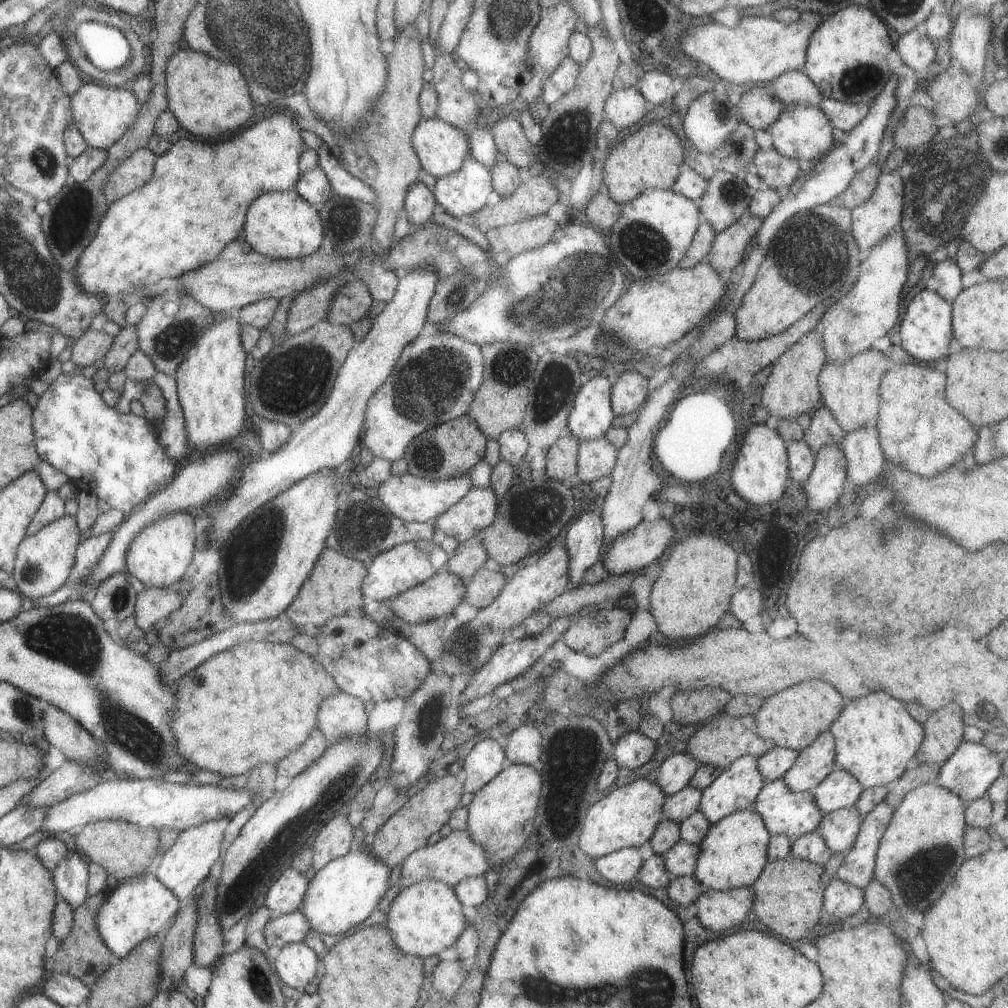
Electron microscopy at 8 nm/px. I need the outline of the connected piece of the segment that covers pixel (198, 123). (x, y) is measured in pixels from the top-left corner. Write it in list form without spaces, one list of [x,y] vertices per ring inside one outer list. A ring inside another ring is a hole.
[[[190,47],[180,49],[168,59],[165,79],[167,110],[156,119],[153,134],[169,138],[182,126],[198,138],[224,136],[240,130],[252,116],[246,80],[232,63],[219,61]]]

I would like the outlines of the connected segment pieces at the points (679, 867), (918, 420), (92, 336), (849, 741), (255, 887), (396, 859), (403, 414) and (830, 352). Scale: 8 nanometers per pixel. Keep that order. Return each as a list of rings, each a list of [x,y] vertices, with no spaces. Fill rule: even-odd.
[[[682,840],[678,841],[662,855],[666,870],[672,877],[692,876],[699,852],[699,845],[688,844]]]
[[[916,362],[900,364],[884,374],[876,427],[886,460],[928,478],[958,462],[972,448],[976,430],[946,402],[944,388],[946,376],[942,372]]]
[[[86,329],[71,346],[71,361],[80,366],[99,365],[100,360],[107,353],[113,343],[114,336],[104,331]]]
[[[870,692],[852,700],[830,725],[829,731],[835,740],[835,769],[849,772],[863,789],[888,785],[896,780],[909,768],[911,758],[921,747],[925,737],[924,727],[908,714],[906,706],[884,692]]]
[[[350,736],[330,744],[311,765],[296,775],[284,790],[268,794],[237,838],[221,854],[222,873],[217,884],[216,912],[221,931],[246,920],[258,896],[262,896],[291,858],[307,847],[319,828],[339,814],[348,800],[361,799],[362,787],[384,756],[378,739]]]
[[[452,774],[430,781],[417,793],[410,793],[408,802],[369,840],[376,860],[381,860],[393,869],[398,864],[402,864],[412,852],[425,847],[428,838],[438,832],[447,823],[452,812],[460,806],[463,793],[463,784]]]
[[[443,332],[430,336],[418,335],[398,357],[390,376],[370,397],[365,410],[363,432],[359,448],[368,448],[375,458],[388,459],[391,463],[404,456],[406,447],[416,435],[443,422],[466,414],[476,391],[484,380],[482,376],[482,354],[477,344],[459,336]]]
[[[893,230],[870,248],[868,256],[860,263],[850,292],[844,294],[838,304],[834,302],[826,310],[824,318],[815,328],[823,340],[828,363],[839,363],[866,348],[870,349],[874,340],[886,335],[896,324],[900,314],[900,300],[907,286],[911,259],[907,240],[902,232]]]

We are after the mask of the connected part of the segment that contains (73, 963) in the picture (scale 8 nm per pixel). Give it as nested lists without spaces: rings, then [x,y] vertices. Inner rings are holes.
[[[100,891],[95,895],[88,895],[86,900],[78,908],[73,910],[73,921],[68,937],[64,937],[58,950],[53,955],[45,955],[43,966],[48,974],[68,973],[80,978],[90,988],[119,958],[104,944],[97,934],[96,915],[100,905],[105,901],[106,891]]]

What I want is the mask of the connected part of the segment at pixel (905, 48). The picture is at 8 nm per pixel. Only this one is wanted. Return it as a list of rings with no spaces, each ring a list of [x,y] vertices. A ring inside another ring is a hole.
[[[918,27],[901,35],[895,45],[902,62],[914,70],[918,79],[930,77],[930,64],[934,62],[936,48],[930,38],[918,34]]]

